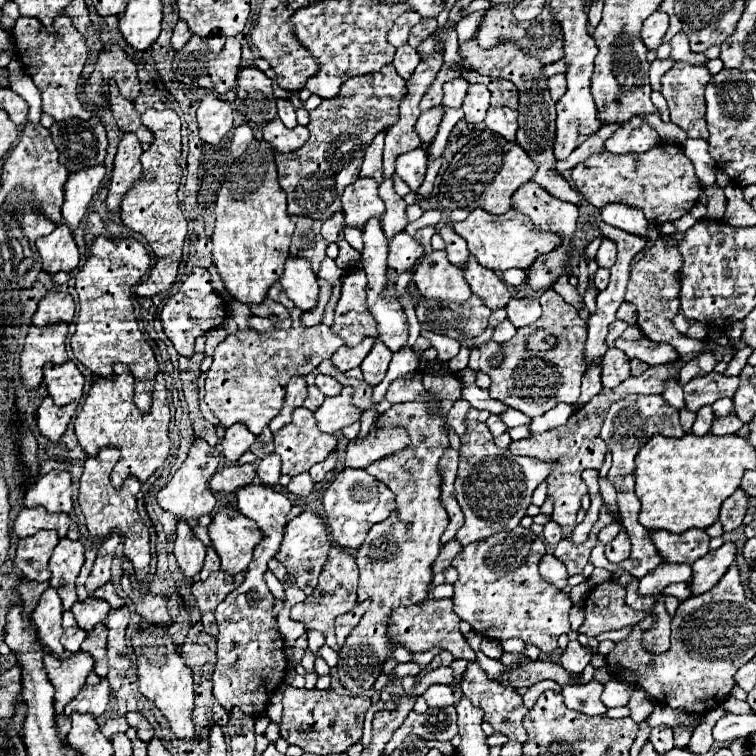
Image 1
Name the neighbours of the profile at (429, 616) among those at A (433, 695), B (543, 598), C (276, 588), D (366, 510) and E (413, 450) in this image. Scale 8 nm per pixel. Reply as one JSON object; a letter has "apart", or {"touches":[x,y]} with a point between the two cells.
{"A":"apart","B":{"touches":[453,609]},"C":"apart","D":"apart","E":{"touches":[394,610]}}

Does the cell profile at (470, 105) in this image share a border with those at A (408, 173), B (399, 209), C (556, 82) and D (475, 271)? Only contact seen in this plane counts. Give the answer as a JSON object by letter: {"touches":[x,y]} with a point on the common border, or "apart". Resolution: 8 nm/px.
{"A":"apart","B":"apart","C":"apart","D":"apart"}

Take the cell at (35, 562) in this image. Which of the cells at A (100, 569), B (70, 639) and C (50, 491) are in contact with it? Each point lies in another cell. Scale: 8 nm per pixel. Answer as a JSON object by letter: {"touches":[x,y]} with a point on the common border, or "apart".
{"A":"apart","B":"apart","C":"apart"}

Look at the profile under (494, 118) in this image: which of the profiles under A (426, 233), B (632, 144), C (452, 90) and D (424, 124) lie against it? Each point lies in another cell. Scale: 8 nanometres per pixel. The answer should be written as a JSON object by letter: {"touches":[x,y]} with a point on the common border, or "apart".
{"A":"apart","B":"apart","C":"apart","D":"apart"}

